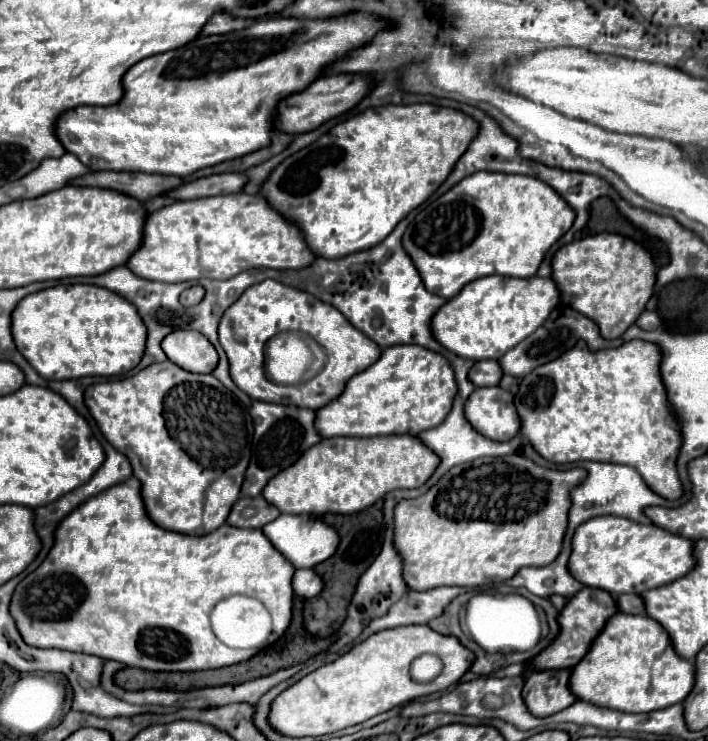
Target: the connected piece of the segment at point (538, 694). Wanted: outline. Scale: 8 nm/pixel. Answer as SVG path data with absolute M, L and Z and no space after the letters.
M553 669L531 673L525 679L523 701L529 713L537 717L549 717L575 703L575 695L569 691L569 669Z

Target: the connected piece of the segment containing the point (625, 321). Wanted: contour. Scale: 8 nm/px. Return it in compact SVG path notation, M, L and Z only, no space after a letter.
M599 233L563 245L553 255L551 269L551 279L559 287L561 305L577 309L595 321L605 339L617 339L633 325L655 285L655 263L649 253L631 239L613 233Z

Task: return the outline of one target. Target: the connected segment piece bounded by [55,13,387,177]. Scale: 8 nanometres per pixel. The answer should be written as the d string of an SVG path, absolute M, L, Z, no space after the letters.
M355 13L355 15L345 15L345 17L339 17L339 19L323 19L323 21L321 19L303 19L303 21L301 19L273 19L273 21L261 21L253 27L237 31L237 33L197 37L197 43L191 41L191 43L187 43L187 45L183 45L175 51L153 55L153 57L147 57L147 59L135 63L123 77L123 97L121 97L119 103L109 105L109 107L75 107L75 109L59 115L57 121L55 121L55 135L61 141L61 145L65 147L67 153L75 155L83 165L91 167L93 171L127 171L127 173L153 173L153 175L187 177L187 175L191 175L191 173L195 173L203 167L217 165L221 161L229 161L229 159L235 159L235 157L243 157L251 151L257 151L257 149L269 145L271 119L273 119L273 113L277 109L277 103L283 97L305 89L305 85L309 85L311 81L315 81L319 77L319 73L323 71L325 65L329 65L337 57L343 57L353 47L359 47L359 45L371 41L375 37L375 33L379 33L385 25L387 23L377 19L377 17Z

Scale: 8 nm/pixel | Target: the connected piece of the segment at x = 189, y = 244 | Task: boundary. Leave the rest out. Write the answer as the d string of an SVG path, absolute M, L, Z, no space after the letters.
M233 193L233 195L217 195L217 197L205 197L193 201L175 201L147 215L143 227L143 243L135 251L135 255L127 259L125 265L131 269L131 273L137 273L151 281L181 283L181 281L201 279L203 267L205 267L205 277L209 279L229 279L245 269L255 269L255 267L301 269L307 267L313 259L315 257L305 247L301 233L297 233L297 227L293 227L277 211L273 211L263 197Z

